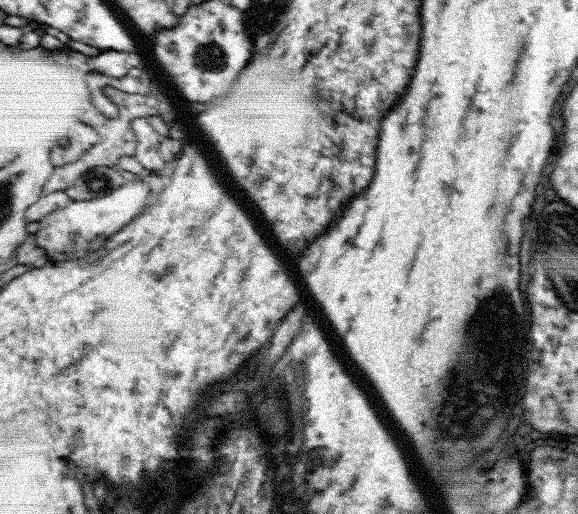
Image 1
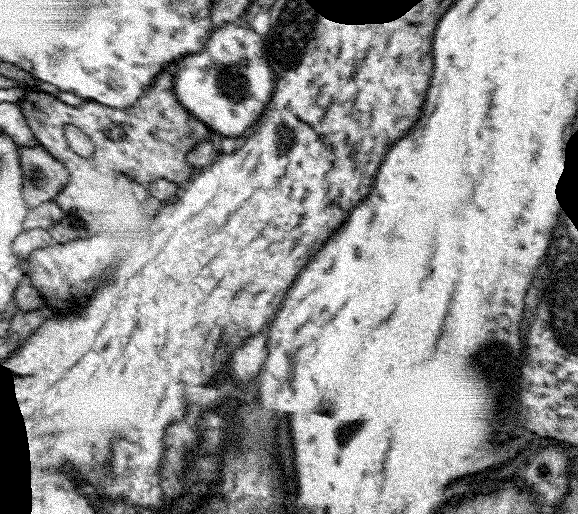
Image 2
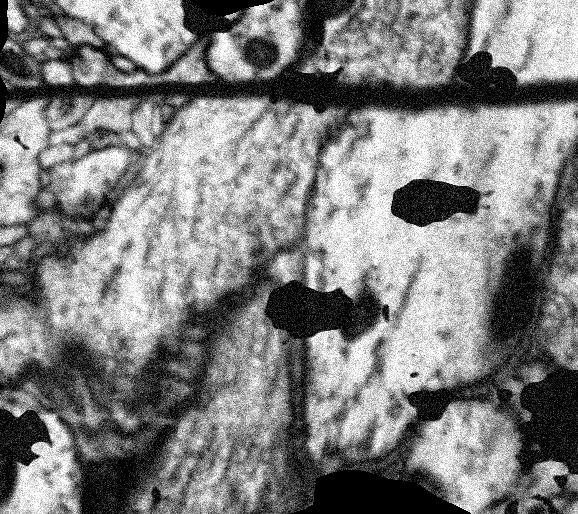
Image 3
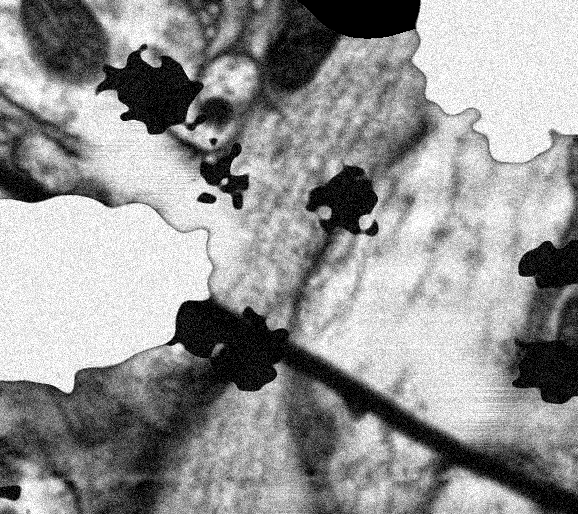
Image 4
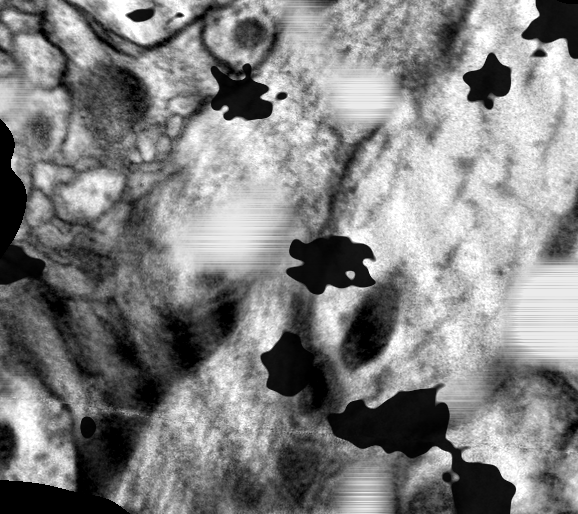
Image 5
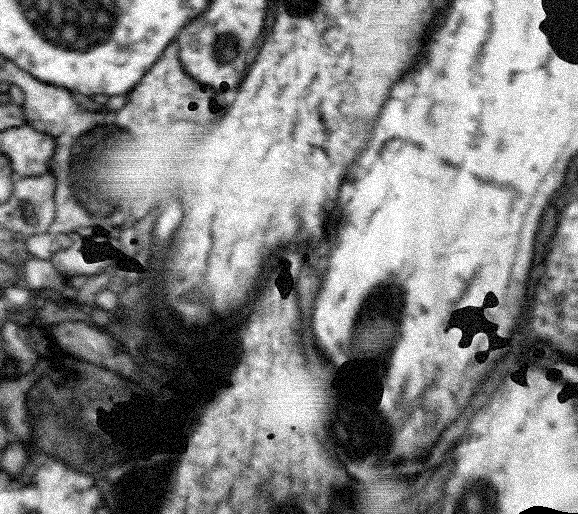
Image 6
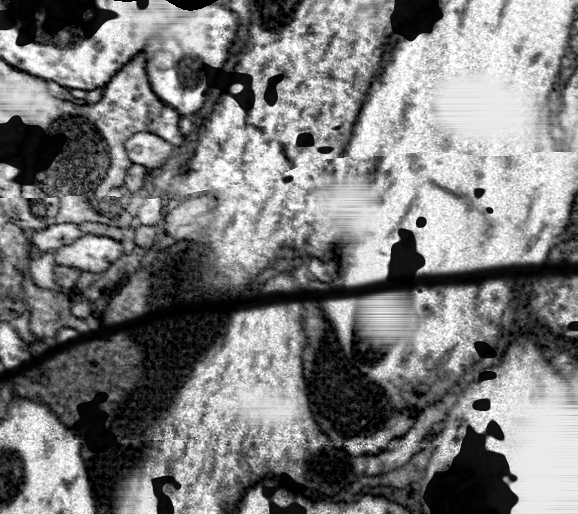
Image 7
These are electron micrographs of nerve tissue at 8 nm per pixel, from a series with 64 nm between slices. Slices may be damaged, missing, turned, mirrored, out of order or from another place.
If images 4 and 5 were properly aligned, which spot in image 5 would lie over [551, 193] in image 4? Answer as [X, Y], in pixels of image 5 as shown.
[577, 138]

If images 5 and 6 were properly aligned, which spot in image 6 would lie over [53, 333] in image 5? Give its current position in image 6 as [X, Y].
[73, 407]

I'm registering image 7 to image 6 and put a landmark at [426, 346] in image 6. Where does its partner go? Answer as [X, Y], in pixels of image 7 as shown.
[424, 338]

